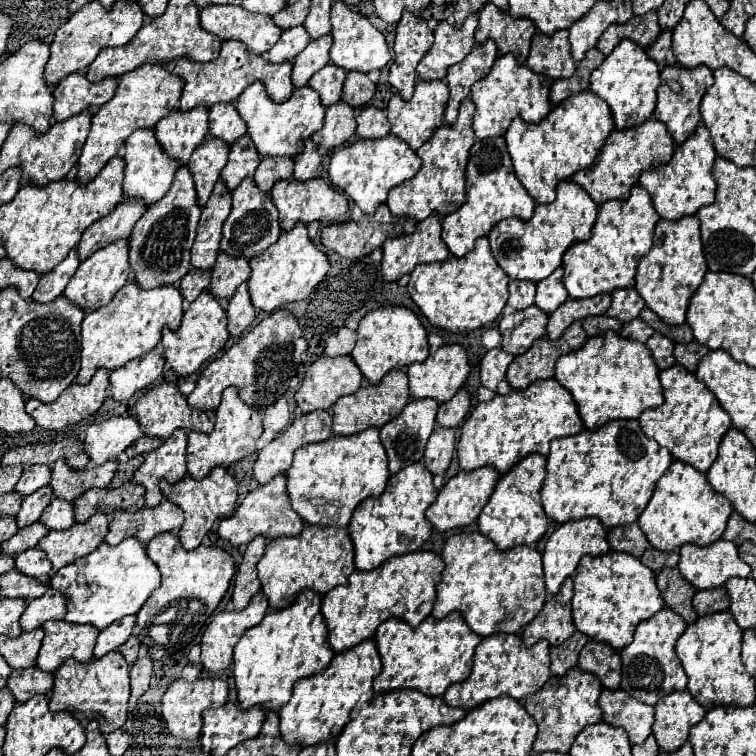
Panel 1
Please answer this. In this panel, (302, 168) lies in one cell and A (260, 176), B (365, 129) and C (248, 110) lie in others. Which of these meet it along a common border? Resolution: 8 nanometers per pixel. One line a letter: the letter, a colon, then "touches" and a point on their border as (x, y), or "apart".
A: touches (292, 167)
B: apart
C: touches (302, 146)

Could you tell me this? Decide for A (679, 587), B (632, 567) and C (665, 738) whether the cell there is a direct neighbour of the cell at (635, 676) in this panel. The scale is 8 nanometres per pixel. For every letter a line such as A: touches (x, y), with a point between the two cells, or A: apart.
A: touches (677, 613)
B: touches (637, 625)
C: touches (667, 694)

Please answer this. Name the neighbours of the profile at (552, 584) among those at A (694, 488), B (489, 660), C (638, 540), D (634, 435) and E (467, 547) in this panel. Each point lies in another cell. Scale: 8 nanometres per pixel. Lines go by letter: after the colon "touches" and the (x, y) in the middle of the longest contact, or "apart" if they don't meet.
A: apart
B: apart
C: touches (607, 540)
D: touches (584, 518)
E: touches (543, 573)

